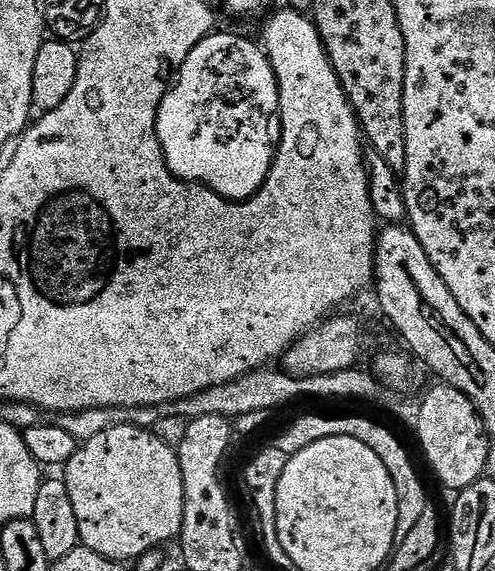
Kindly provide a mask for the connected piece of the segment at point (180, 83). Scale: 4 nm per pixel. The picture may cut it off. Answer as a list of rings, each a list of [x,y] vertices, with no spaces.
[[[215,31],[204,37],[184,60],[174,85],[159,107],[156,133],[163,147],[168,169],[181,181],[205,184],[213,193],[229,201],[246,201],[261,189],[270,167],[275,148],[267,139],[267,130],[274,124],[280,110],[277,76],[264,48],[233,33]]]

